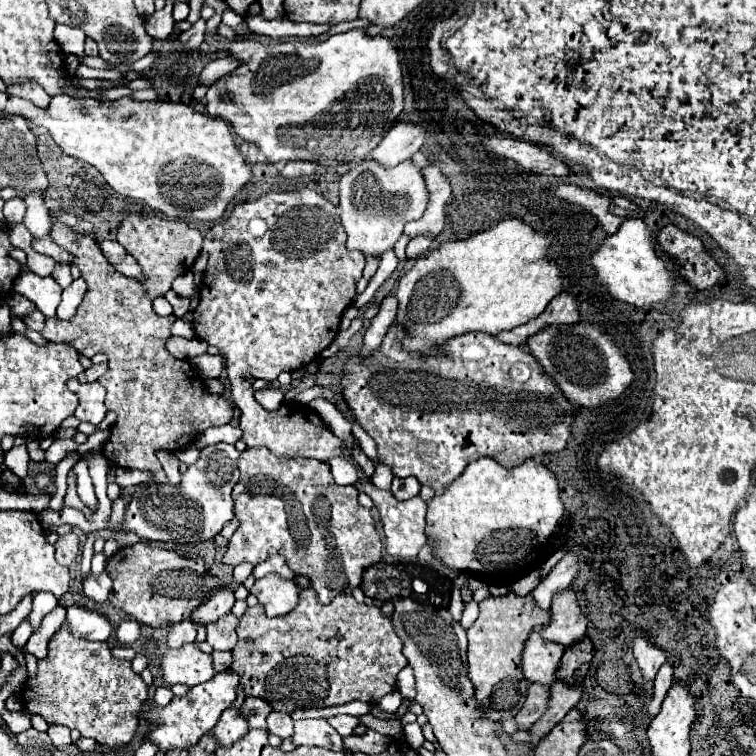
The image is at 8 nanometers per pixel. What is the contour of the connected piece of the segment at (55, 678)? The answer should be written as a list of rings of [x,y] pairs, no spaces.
[[[63,627],[49,641],[49,655],[45,661],[39,661],[37,677],[27,679],[21,697],[25,709],[39,713],[49,725],[79,729],[83,737],[117,749],[129,745],[135,737],[137,713],[147,699],[147,685],[131,671],[131,661],[111,657],[109,643],[71,637],[67,627]]]

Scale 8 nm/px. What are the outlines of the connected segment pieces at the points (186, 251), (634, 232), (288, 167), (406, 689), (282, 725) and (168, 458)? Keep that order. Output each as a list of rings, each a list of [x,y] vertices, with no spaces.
[[[129,213],[123,217],[119,225],[117,243],[121,243],[125,251],[139,263],[143,271],[141,289],[147,293],[149,299],[155,299],[155,297],[163,297],[179,275],[185,275],[187,271],[191,271],[193,259],[197,259],[201,253],[203,235],[199,229],[189,227],[183,219]]]
[[[637,217],[625,219],[617,233],[605,237],[591,253],[589,265],[595,271],[595,279],[607,289],[607,293],[619,301],[643,307],[657,301],[667,301],[673,293],[671,271],[655,251],[655,237],[647,231],[645,223]]]
[[[287,161],[285,167],[279,171],[281,177],[285,179],[299,179],[305,175],[313,175],[317,169],[317,163],[307,163],[307,161]]]
[[[403,667],[401,673],[397,675],[397,689],[405,699],[413,699],[415,697],[415,679],[413,679],[413,671],[411,667]]]
[[[271,711],[267,717],[267,731],[273,735],[279,735],[281,739],[289,737],[293,731],[293,719],[289,713],[275,713]]]
[[[159,451],[159,461],[167,473],[167,479],[171,485],[179,485],[181,483],[181,473],[179,473],[179,459],[175,455],[171,455],[169,451]]]

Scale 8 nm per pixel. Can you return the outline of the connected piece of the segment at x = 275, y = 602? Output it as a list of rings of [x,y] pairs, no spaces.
[[[267,575],[257,579],[251,587],[251,593],[265,607],[267,617],[279,617],[293,611],[299,603],[299,587],[295,581],[279,579],[277,575]]]

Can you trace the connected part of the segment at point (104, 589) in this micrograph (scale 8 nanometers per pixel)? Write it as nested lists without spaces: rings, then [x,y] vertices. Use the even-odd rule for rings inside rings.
[[[105,571],[101,575],[89,573],[87,579],[83,581],[83,593],[85,593],[85,597],[89,597],[95,603],[105,603],[109,591],[111,591],[111,577]]]

